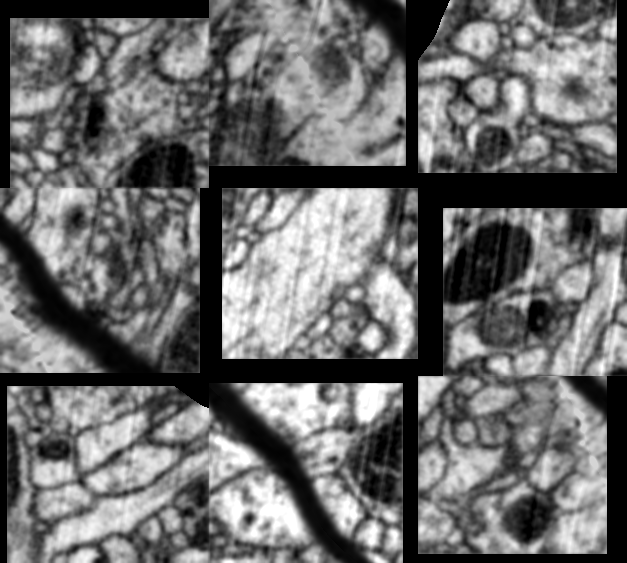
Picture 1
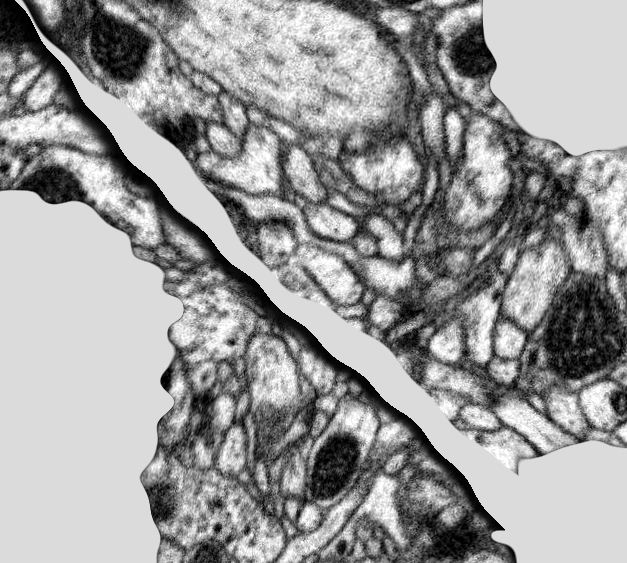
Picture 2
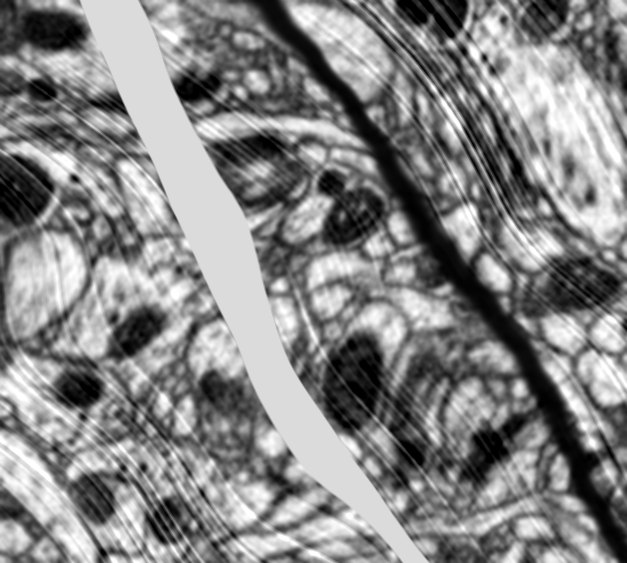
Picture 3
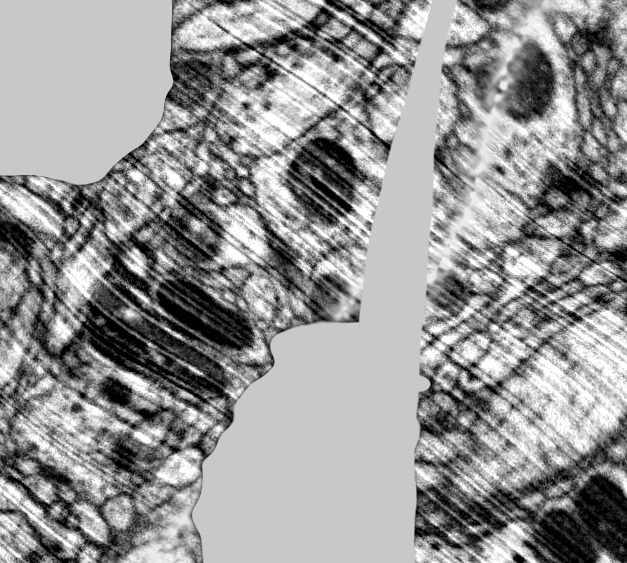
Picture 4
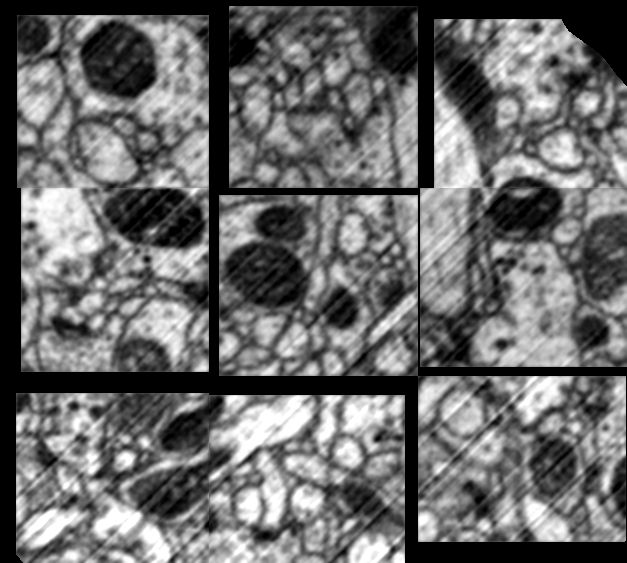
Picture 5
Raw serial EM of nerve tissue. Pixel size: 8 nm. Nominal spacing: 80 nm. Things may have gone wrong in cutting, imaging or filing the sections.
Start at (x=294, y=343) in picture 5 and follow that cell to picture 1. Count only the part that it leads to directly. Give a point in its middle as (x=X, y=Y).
(x=551, y=467)

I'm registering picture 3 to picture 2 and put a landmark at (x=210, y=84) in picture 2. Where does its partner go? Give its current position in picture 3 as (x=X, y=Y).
(x=255, y=39)

